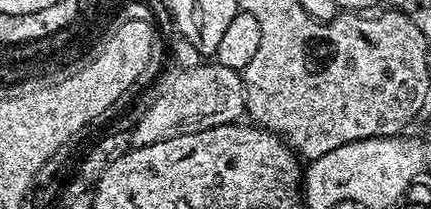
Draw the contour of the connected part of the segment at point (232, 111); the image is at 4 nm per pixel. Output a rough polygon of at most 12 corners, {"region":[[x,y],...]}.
{"region":[[213,60],[158,80],[133,146],[240,123],[245,80]]}

